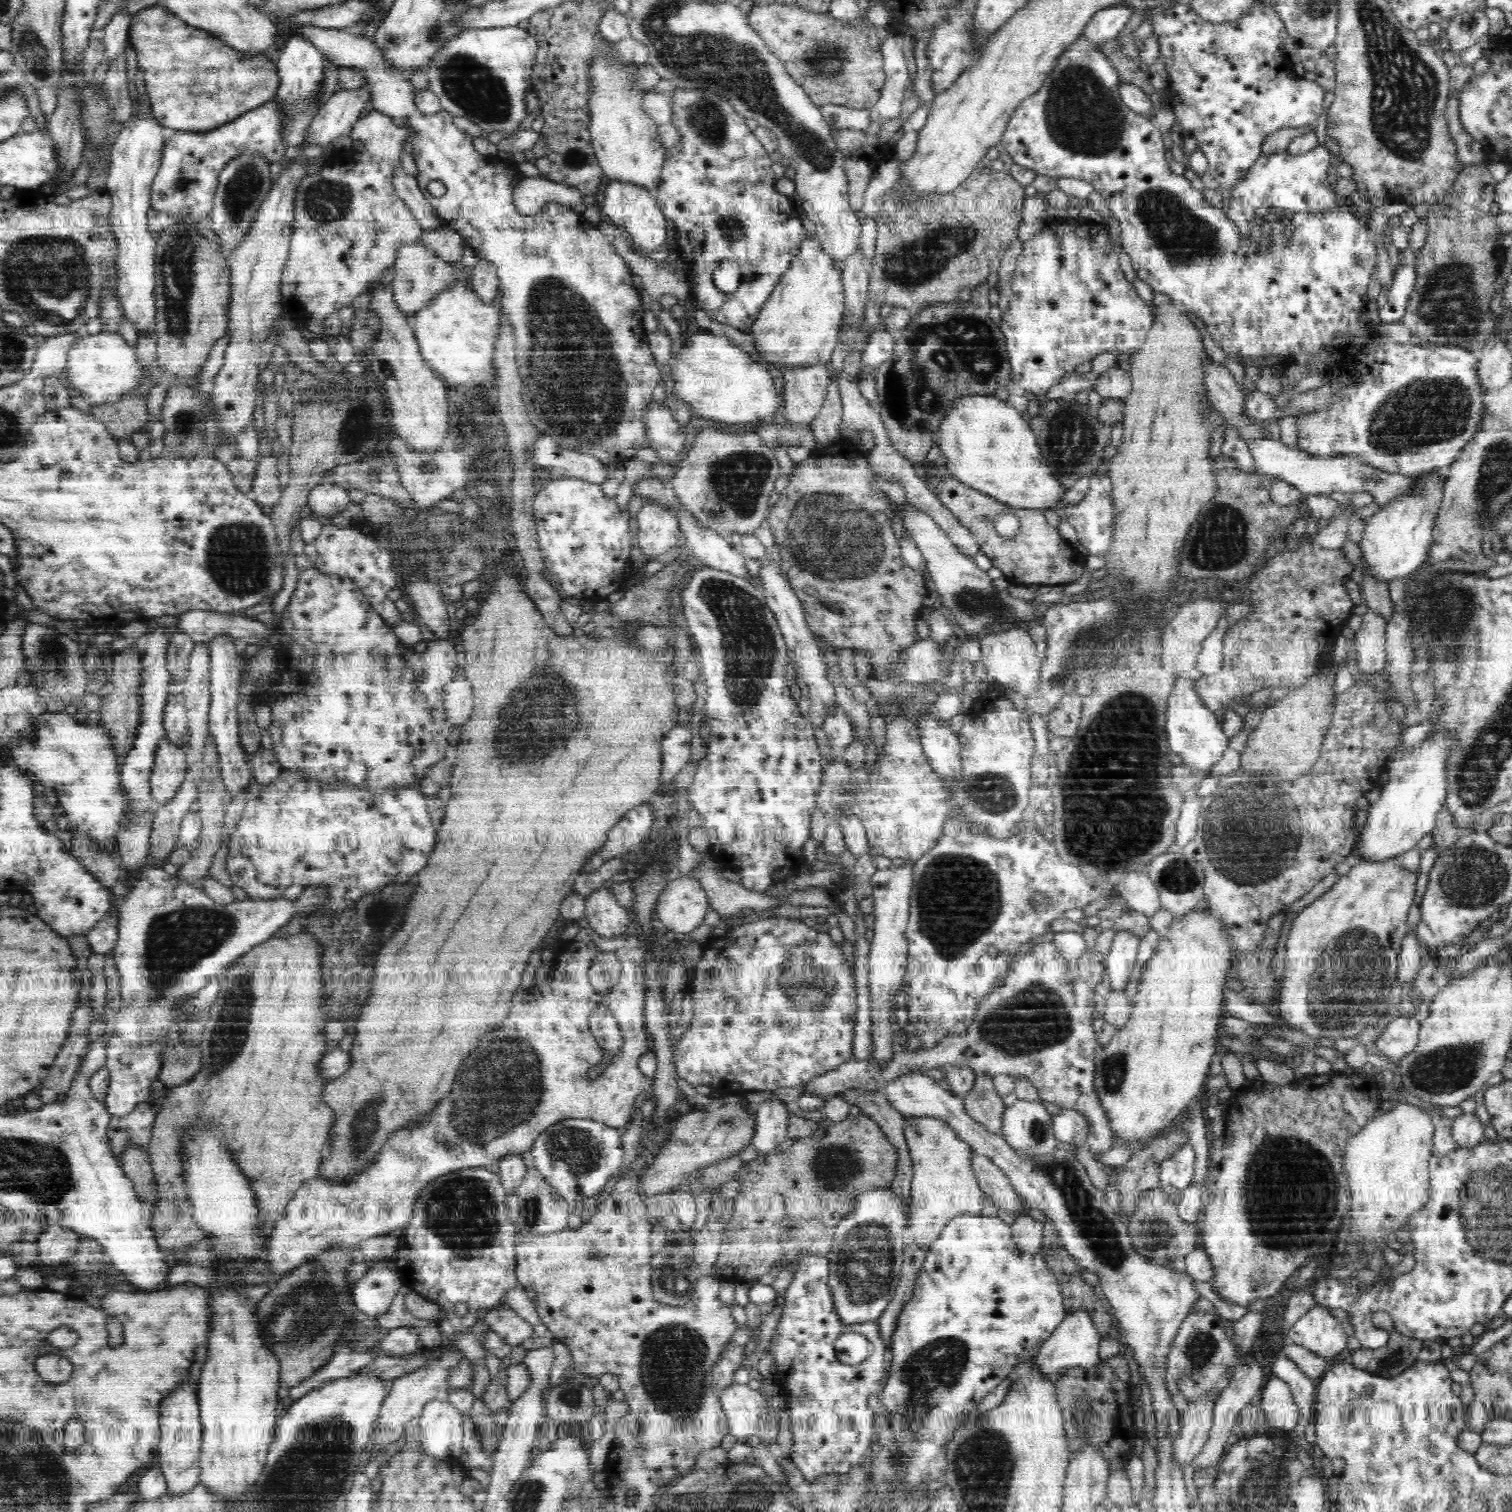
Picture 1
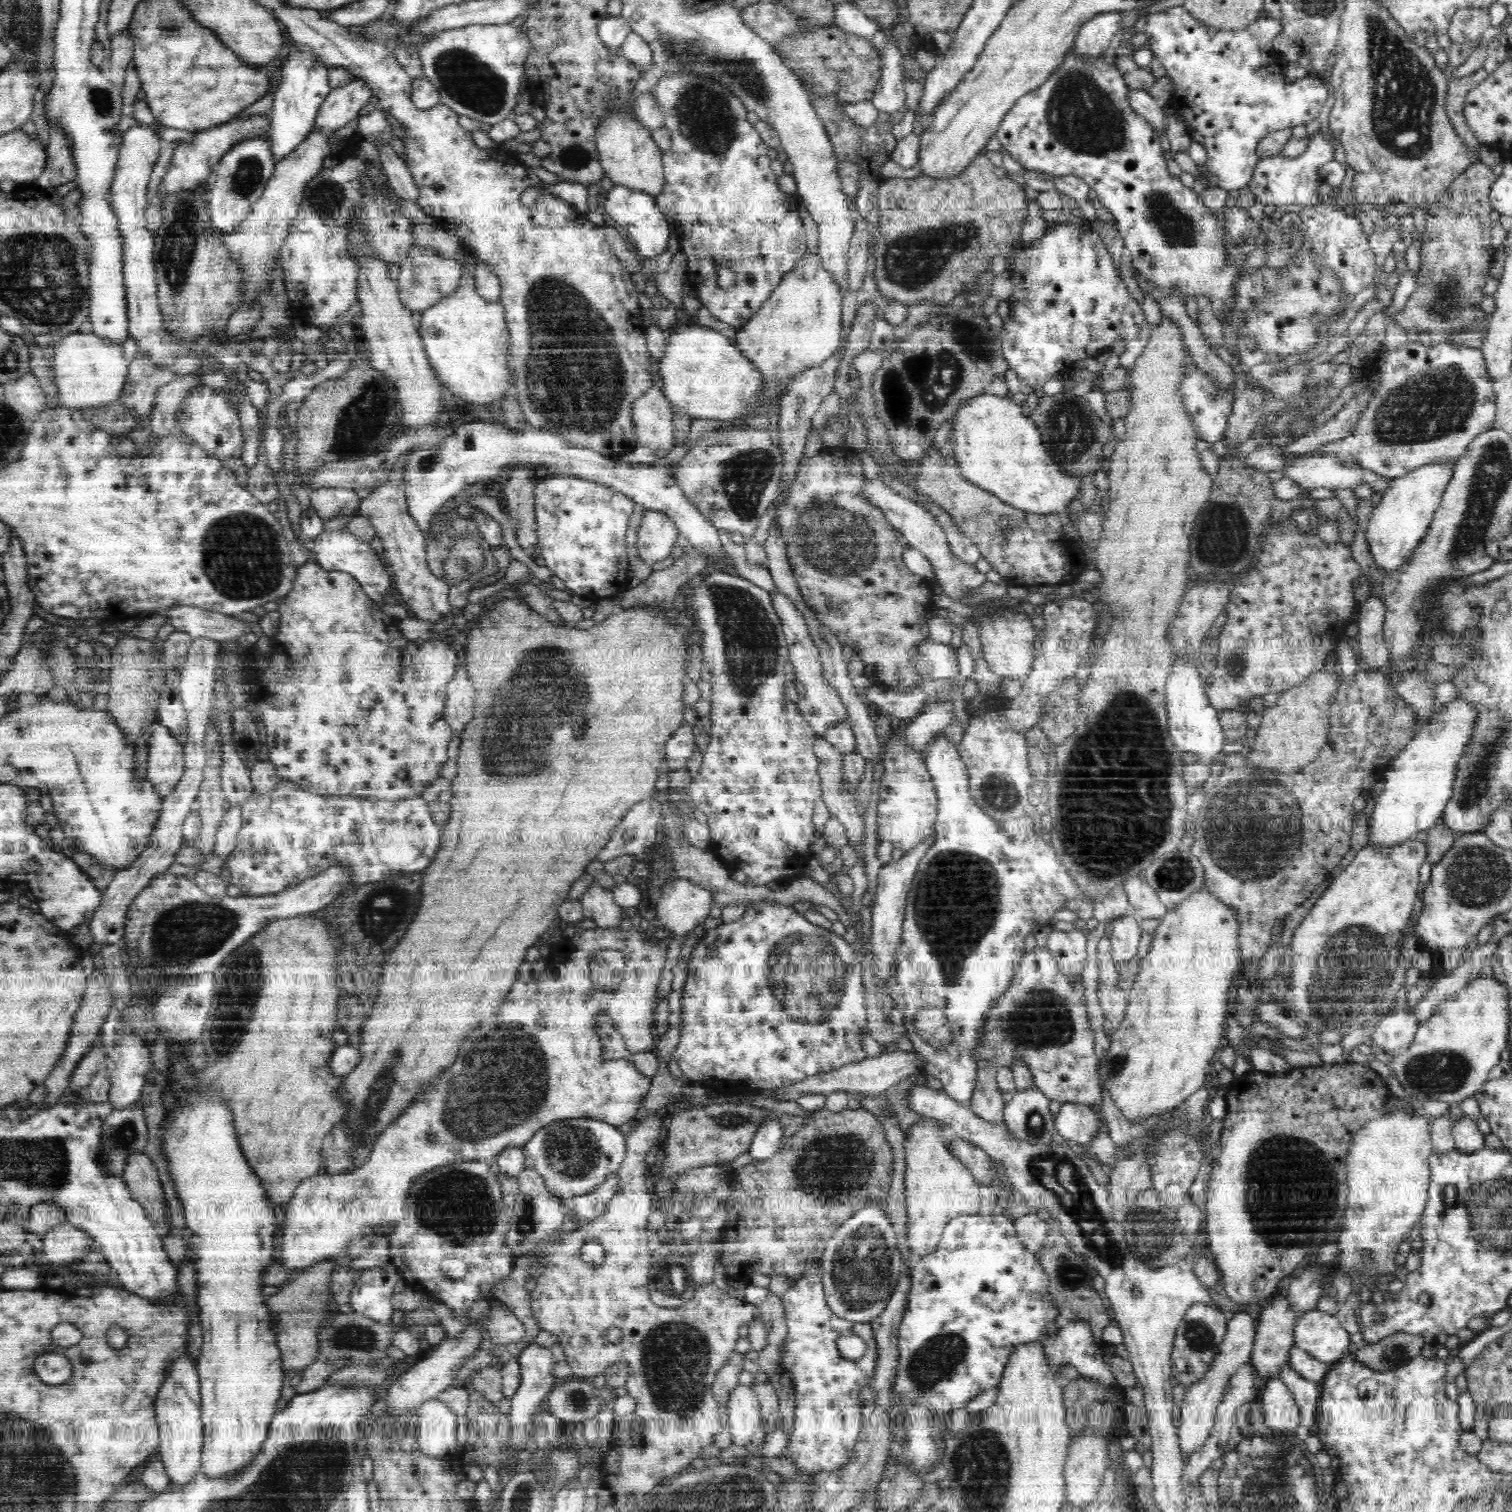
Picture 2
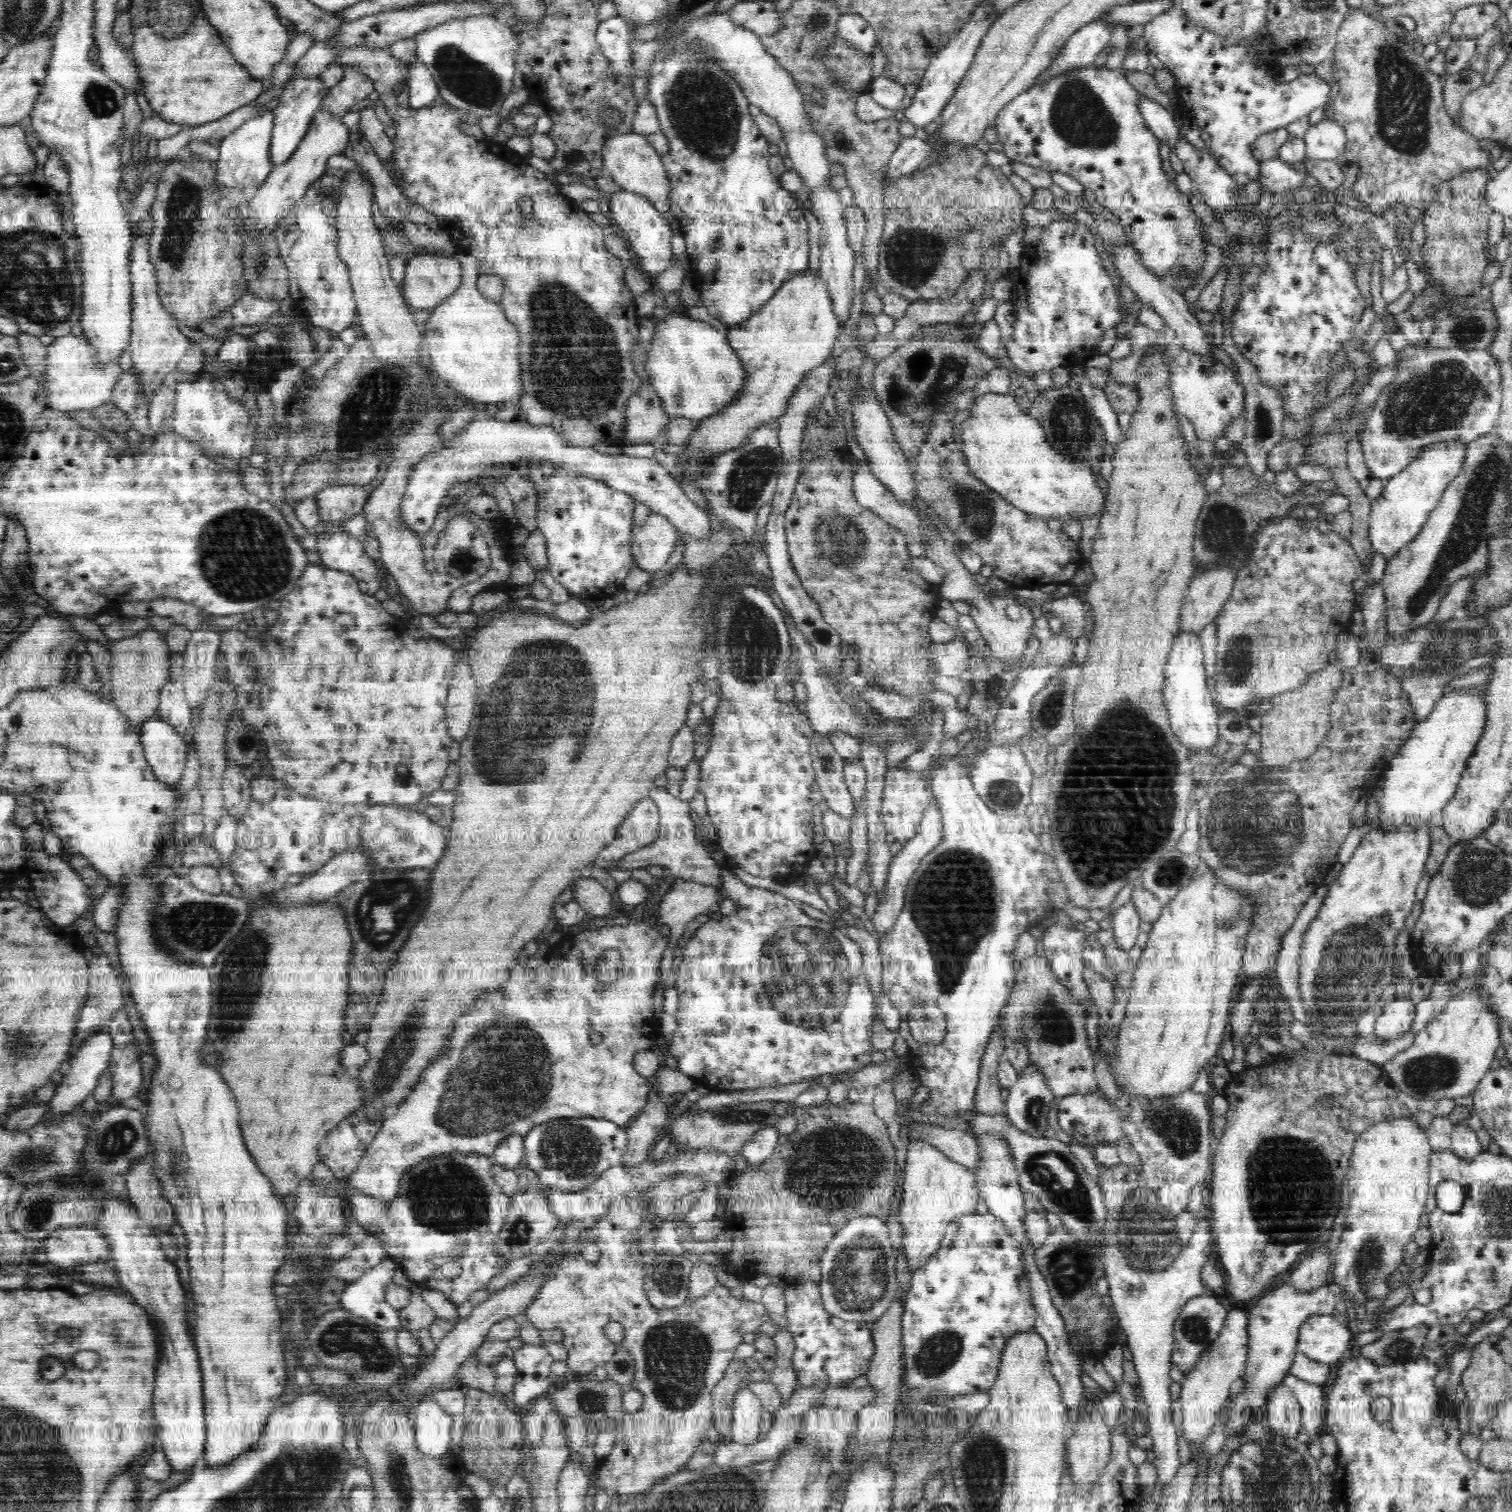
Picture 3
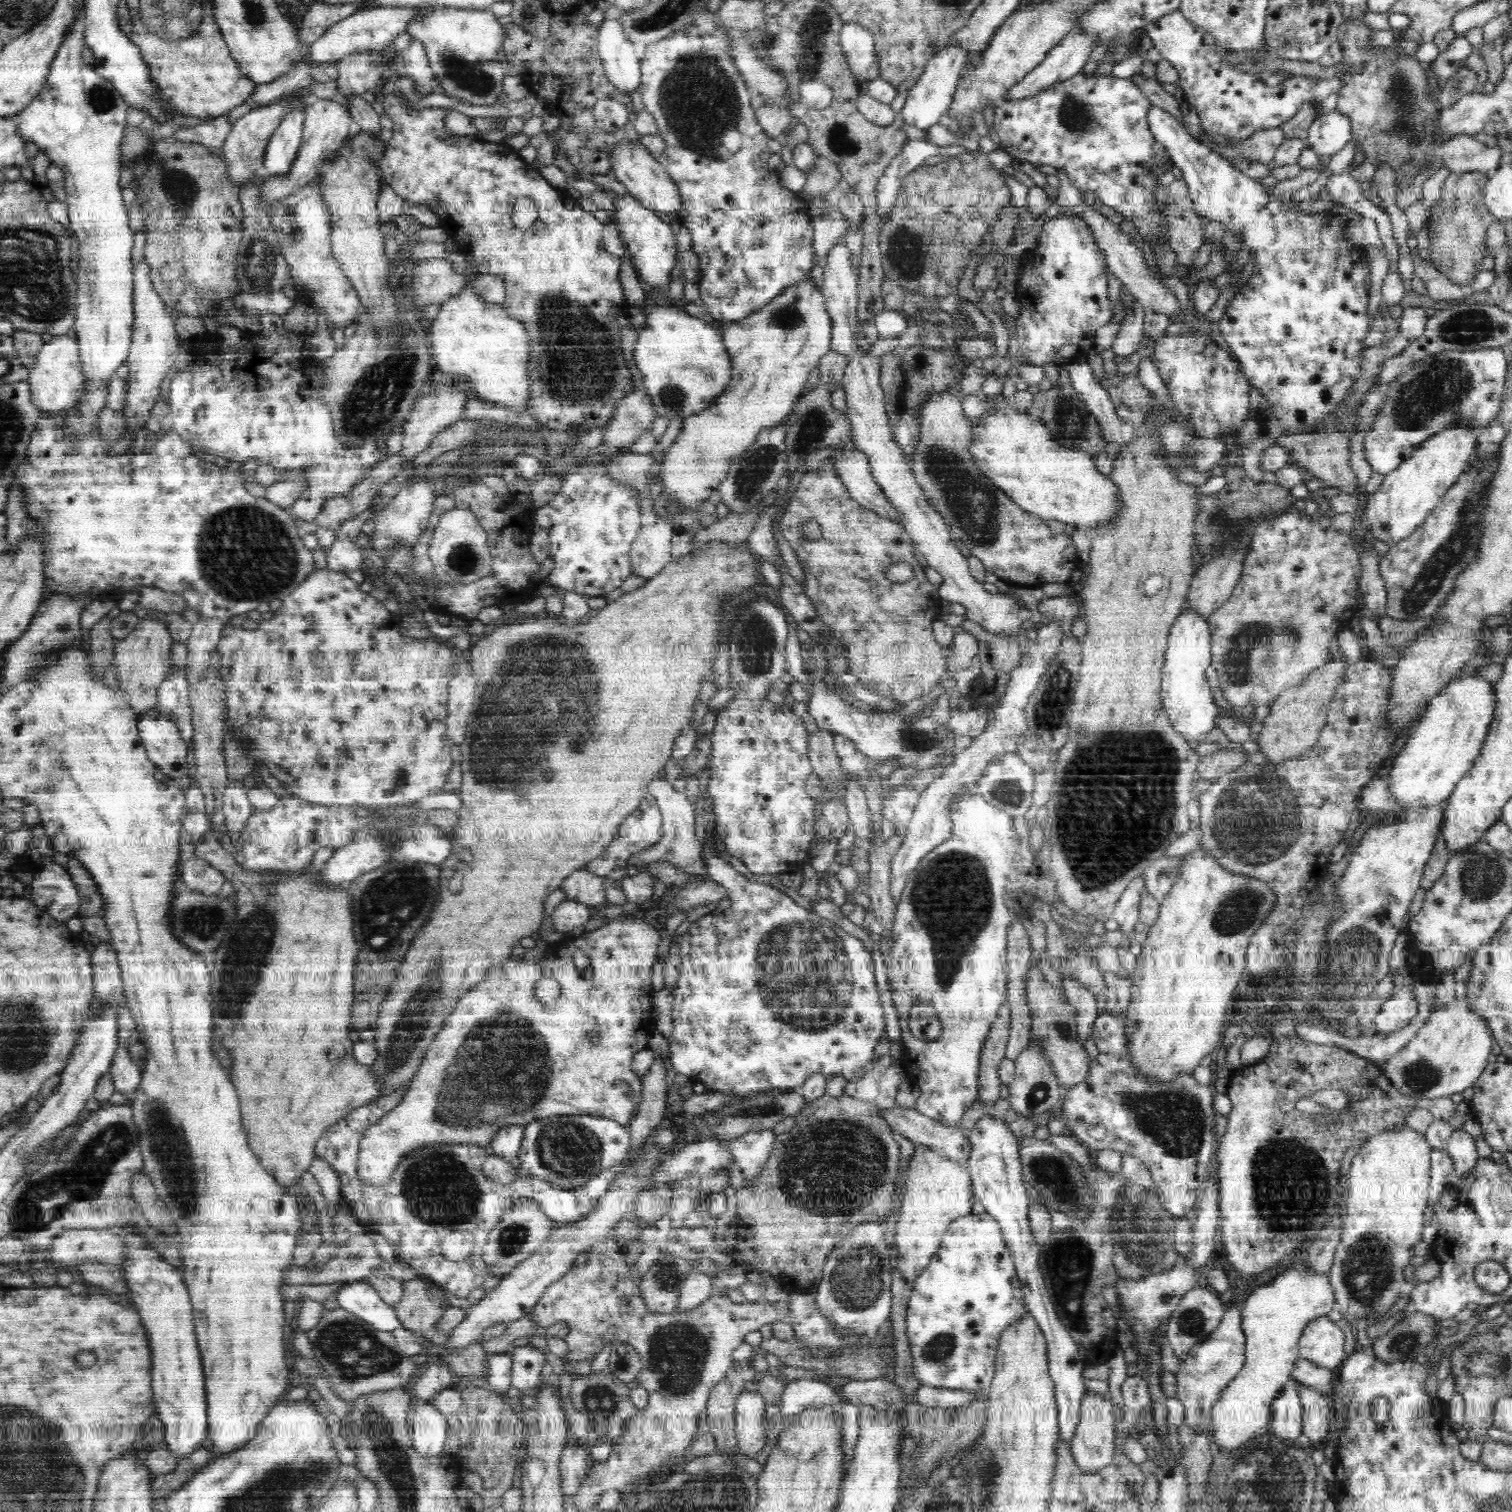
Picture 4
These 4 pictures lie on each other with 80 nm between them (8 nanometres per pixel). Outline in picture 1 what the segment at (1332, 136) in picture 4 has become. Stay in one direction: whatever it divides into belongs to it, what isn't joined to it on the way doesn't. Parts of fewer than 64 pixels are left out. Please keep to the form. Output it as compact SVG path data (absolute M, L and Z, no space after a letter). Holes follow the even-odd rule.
M1318 144L1308 152L1301 155L1292 155L1287 151L1271 155L1260 155L1246 172L1246 178L1229 188L1230 206L1225 210L1230 223L1237 228L1238 235L1243 238L1251 237L1251 230L1257 221L1260 221L1257 210L1275 207L1276 210L1290 210L1298 213L1316 213L1334 209L1348 209L1348 204L1340 202L1336 197L1336 189L1328 183L1326 171L1330 166L1330 151Z

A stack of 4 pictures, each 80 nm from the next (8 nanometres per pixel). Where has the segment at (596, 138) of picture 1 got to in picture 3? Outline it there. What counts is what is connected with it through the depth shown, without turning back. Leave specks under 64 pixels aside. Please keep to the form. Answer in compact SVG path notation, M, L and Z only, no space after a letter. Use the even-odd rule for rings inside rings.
M632 130L608 136L601 143L604 144L602 155L606 175L611 176L622 189L644 196L660 213L671 210L671 180L667 178L668 173L661 162L661 154L648 143L645 134Z

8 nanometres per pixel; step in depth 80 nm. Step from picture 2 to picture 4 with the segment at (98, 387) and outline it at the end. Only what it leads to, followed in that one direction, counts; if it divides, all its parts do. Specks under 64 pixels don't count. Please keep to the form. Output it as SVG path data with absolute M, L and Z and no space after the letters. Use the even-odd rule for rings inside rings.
M66 335L54 337L41 346L36 360L28 368L28 386L30 397L37 410L47 413L72 408L80 396L84 396L84 373L80 368L79 345L76 338Z

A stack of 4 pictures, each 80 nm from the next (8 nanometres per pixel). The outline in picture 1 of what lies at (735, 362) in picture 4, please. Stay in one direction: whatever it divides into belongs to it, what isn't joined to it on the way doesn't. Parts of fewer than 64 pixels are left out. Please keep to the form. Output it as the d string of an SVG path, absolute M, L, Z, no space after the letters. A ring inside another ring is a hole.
M808 237L753 321L758 352L774 366L829 364L842 331L844 301L842 271L821 251L817 238Z

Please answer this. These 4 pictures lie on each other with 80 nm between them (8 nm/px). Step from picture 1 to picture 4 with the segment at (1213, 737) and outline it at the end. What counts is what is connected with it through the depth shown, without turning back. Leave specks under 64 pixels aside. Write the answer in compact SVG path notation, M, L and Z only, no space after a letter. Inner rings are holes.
M1182 614L1174 620L1168 634L1163 676L1161 702L1172 727L1190 745L1203 742L1218 722L1218 706L1215 705L1214 690L1210 690L1204 674L1210 664L1210 628L1208 618L1196 614Z

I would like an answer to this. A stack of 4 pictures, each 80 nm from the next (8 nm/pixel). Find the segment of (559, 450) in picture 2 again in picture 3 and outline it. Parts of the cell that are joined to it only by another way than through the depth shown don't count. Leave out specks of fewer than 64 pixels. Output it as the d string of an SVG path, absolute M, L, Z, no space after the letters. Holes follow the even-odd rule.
M476 418L476 420L469 422L449 443L446 443L439 449L431 450L424 455L424 461L421 464L416 464L414 470L411 472L405 495L401 498L399 508L399 522L403 524L405 530L416 532L418 535L423 535L428 532L437 516L438 510L442 505L442 500L447 498L447 494L443 493L447 490L449 493L454 492L454 485L458 483L467 483L469 480L476 480L476 478L484 477L492 473L493 469L498 466L503 466L505 463L519 462L519 461L541 461L551 462L553 466L557 466L566 471L580 472L586 474L588 477L596 477L604 481L612 489L618 489L624 493L631 494L636 502L645 504L651 509L652 513L658 513L665 516L678 530L678 532L692 540L708 540L712 534L712 526L710 525L710 518L704 509L697 506L690 501L684 492L679 491L679 488L674 484L672 476L668 474L666 468L653 457L651 459L645 457L628 457L627 455L607 455L600 453L592 447L572 446L565 444L562 441L560 434L552 427L548 426L534 426L533 424L521 421L504 422L492 418Z

